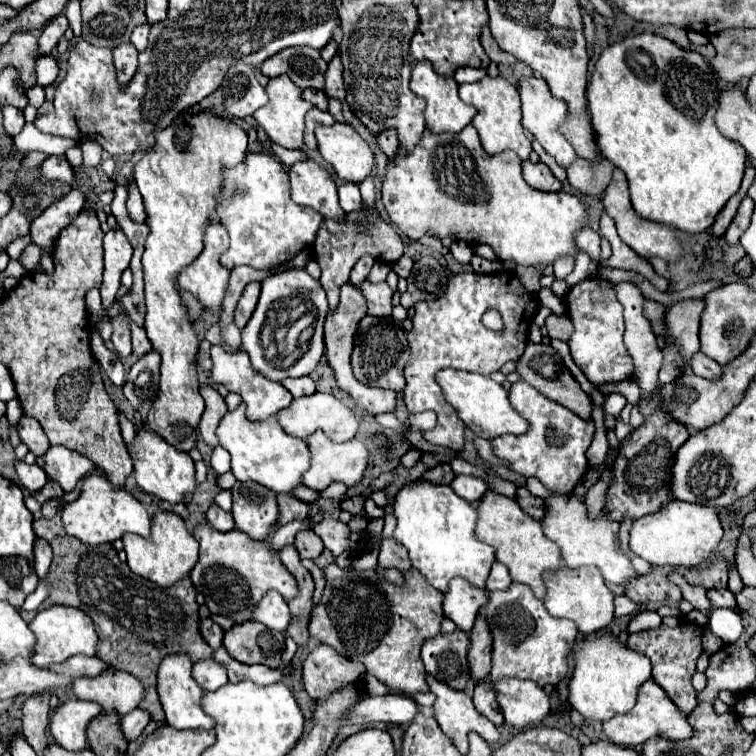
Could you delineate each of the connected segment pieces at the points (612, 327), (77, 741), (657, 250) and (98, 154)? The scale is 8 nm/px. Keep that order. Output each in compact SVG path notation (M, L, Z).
M598 276L586 278L568 290L566 306L566 316L572 320L574 326L568 346L576 366L584 372L584 376L596 386L630 380L634 376L634 362L622 342L624 318L622 304L616 298L616 286Z
M70 700L56 708L54 716L50 718L50 732L54 736L54 742L70 752L80 752L88 748L88 724L104 714L100 704L96 702L82 702L82 700Z
M616 168L614 174L612 174L612 182L610 186L606 188L606 194L602 198L602 204L604 204L604 210L608 212L608 216L614 218L616 222L616 228L618 228L618 236L622 238L624 244L628 244L640 258L662 258L666 262L680 262L682 260L682 246L680 246L680 240L676 238L674 230L664 226L664 224L658 224L658 222L652 222L652 220L646 220L646 218L640 218L636 214L636 210L632 208L632 202L630 202L630 192L628 192L628 180L626 176Z
M84 140L82 142L82 154L84 154L84 166L86 168L98 166L100 160L102 160L102 148L92 140Z

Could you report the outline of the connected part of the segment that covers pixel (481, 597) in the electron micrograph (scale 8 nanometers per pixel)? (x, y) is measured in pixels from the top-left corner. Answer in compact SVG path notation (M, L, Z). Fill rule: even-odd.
M452 580L450 590L444 594L444 614L462 632L470 634L478 610L486 604L486 590L472 588L466 580Z

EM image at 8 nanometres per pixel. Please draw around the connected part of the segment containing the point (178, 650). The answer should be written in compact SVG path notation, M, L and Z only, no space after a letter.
M64 504L58 506L58 512L52 518L34 520L34 532L38 538L48 540L54 552L54 560L48 572L48 580L52 580L52 592L40 604L38 610L52 606L72 606L86 612L96 626L100 636L96 656L104 660L112 660L116 670L132 672L146 688L146 698L142 710L150 714L150 720L166 726L162 704L156 692L156 672L164 656L168 654L188 654L196 664L204 658L212 656L212 648L204 644L204 638L198 632L198 604L196 590L190 578L180 580L172 588L160 588L150 580L144 580L130 572L126 564L120 562L114 546L92 548L82 544L78 538L72 538L64 532L62 512Z

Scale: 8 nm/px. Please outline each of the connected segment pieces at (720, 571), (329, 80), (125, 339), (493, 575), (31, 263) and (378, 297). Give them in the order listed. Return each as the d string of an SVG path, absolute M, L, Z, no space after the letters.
M712 560L712 566L706 568L680 568L680 572L688 578L688 584L698 584L704 588L726 588L728 586L728 570L724 560Z
M336 54L330 62L328 62L328 70L326 70L326 88L324 92L332 98L338 98L344 102L346 98L346 86L344 86L344 76L342 76L344 68L342 68L342 60L340 54Z
M112 320L114 334L112 334L112 344L120 356L130 356L132 354L132 344L130 344L130 328L128 320Z
M494 562L492 570L490 570L490 576L488 576L486 588L488 590L506 590L510 584L512 584L512 578L510 578L508 568L504 568L502 562Z
M28 244L26 250L20 254L20 264L22 264L28 272L32 272L32 270L36 270L36 264L38 264L38 260L40 260L40 254L42 254L42 248L38 248L36 244Z
M364 282L362 292L368 300L370 316L390 316L392 314L392 288L386 282L380 282L380 284Z

